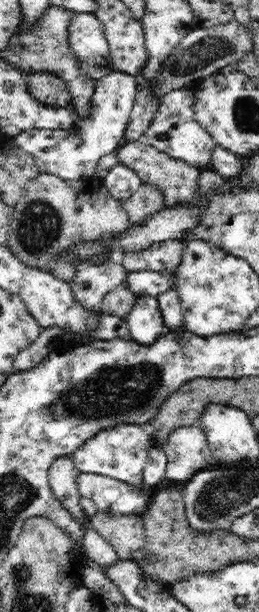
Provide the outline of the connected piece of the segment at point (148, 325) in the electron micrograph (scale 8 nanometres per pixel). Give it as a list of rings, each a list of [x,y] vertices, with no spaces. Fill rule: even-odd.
[[[154,294],[137,296],[135,305],[125,318],[131,338],[142,342],[143,345],[151,344],[160,334],[167,331],[162,309]]]

